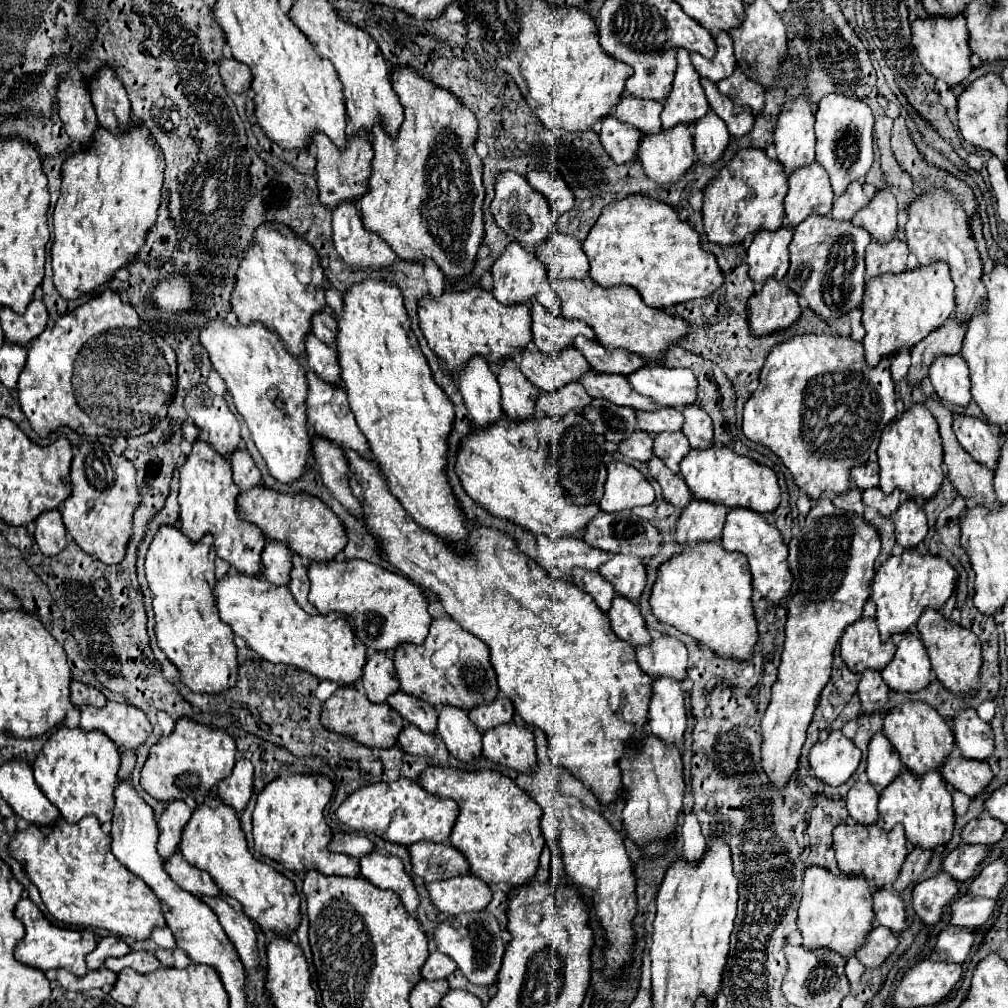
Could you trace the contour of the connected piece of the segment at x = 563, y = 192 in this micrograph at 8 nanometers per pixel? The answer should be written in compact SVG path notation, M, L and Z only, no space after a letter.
M531 170L525 174L525 178L531 184L531 188L541 192L549 200L555 214L563 214L563 212L569 212L573 208L573 194L559 174Z

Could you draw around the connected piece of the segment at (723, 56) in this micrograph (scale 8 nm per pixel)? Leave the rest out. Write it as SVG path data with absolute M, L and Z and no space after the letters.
M717 32L715 44L717 44L717 54L715 54L713 60L703 58L701 54L691 54L691 62L693 62L695 70L699 72L699 76L711 80L713 84L731 76L733 70L737 68L737 62L735 62L735 56L733 56L733 42L731 42L729 34Z

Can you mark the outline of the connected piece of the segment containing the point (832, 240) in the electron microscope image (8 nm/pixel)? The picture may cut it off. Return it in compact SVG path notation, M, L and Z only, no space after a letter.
M811 214L793 232L789 244L791 266L785 284L799 298L805 298L819 318L837 320L861 306L865 294L865 248L869 242L871 234L863 228L853 228L851 222L835 222Z

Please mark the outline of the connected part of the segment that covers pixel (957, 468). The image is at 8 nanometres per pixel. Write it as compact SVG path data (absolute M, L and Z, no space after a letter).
M933 396L931 400L927 400L925 406L927 406L927 410L935 416L937 424L939 424L939 434L941 434L941 438L943 438L943 450L945 450L945 458L943 458L943 460L945 460L945 466L947 466L947 478L951 480L955 492L957 492L959 496L963 496L965 500L975 502L977 506L995 508L997 498L995 498L995 492L993 492L993 474L991 474L985 466L979 466L977 462L973 462L973 458L961 448L961 444L957 442L957 438L955 438L955 434L953 434L953 428L951 428L953 416L951 416L951 412L947 410L947 406L945 406L941 400L937 400L935 396Z

